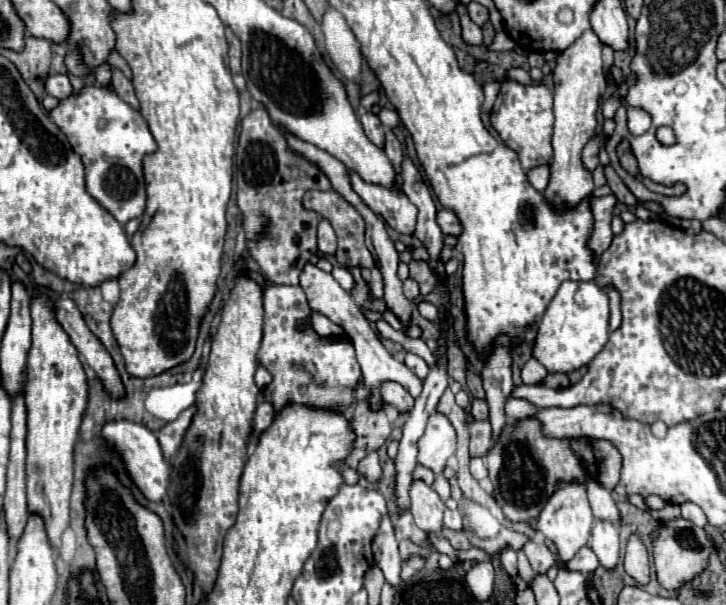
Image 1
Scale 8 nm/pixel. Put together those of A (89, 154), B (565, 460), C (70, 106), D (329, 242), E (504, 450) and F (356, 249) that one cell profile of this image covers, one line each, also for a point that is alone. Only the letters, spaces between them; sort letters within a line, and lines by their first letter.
A C
B E
D
F

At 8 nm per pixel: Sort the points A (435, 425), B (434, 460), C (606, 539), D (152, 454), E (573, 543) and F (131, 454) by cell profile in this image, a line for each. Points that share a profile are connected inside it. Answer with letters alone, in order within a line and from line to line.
A B
C
D F
E

